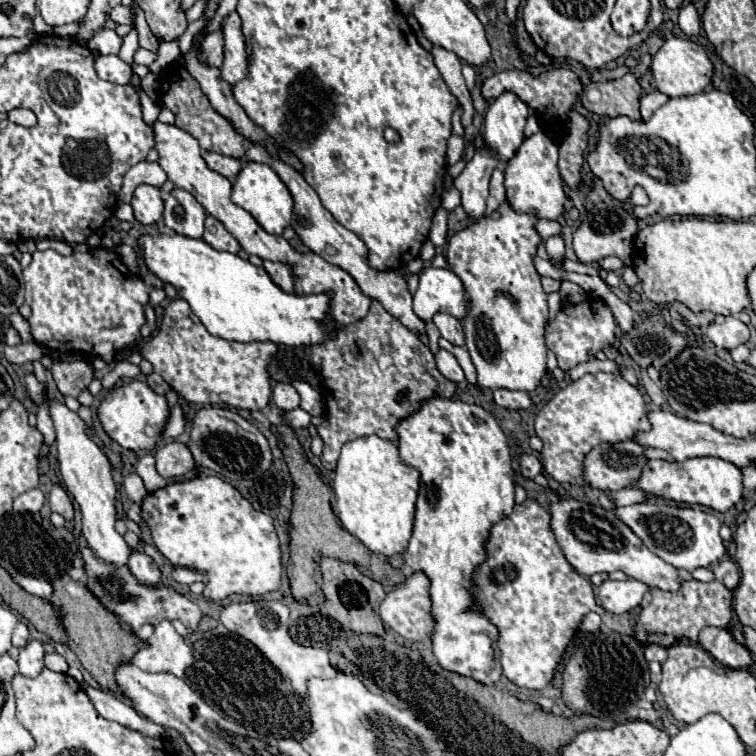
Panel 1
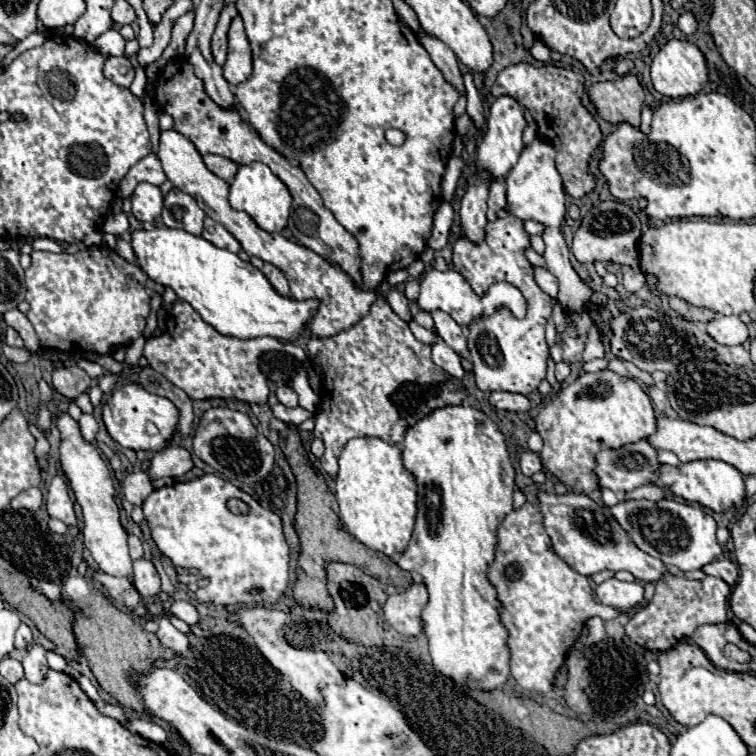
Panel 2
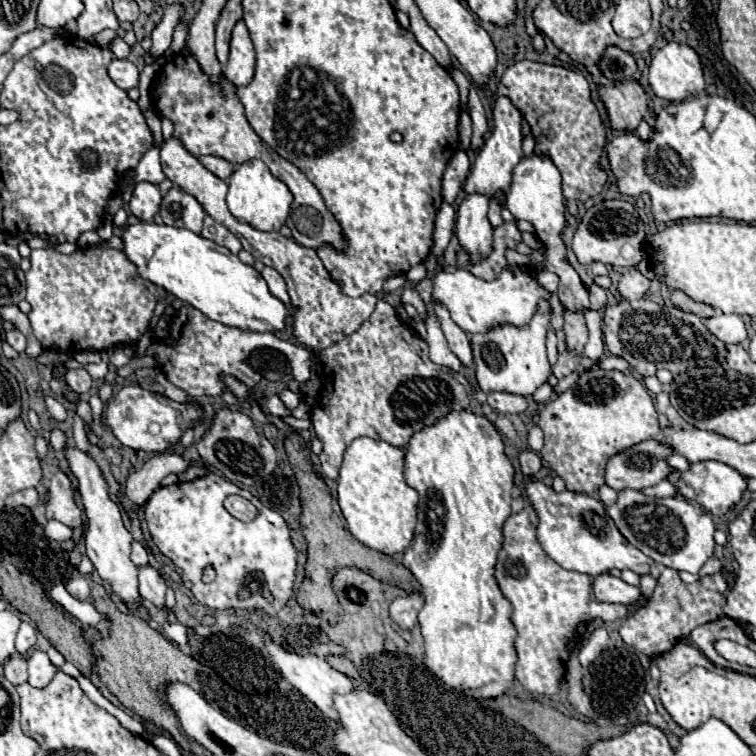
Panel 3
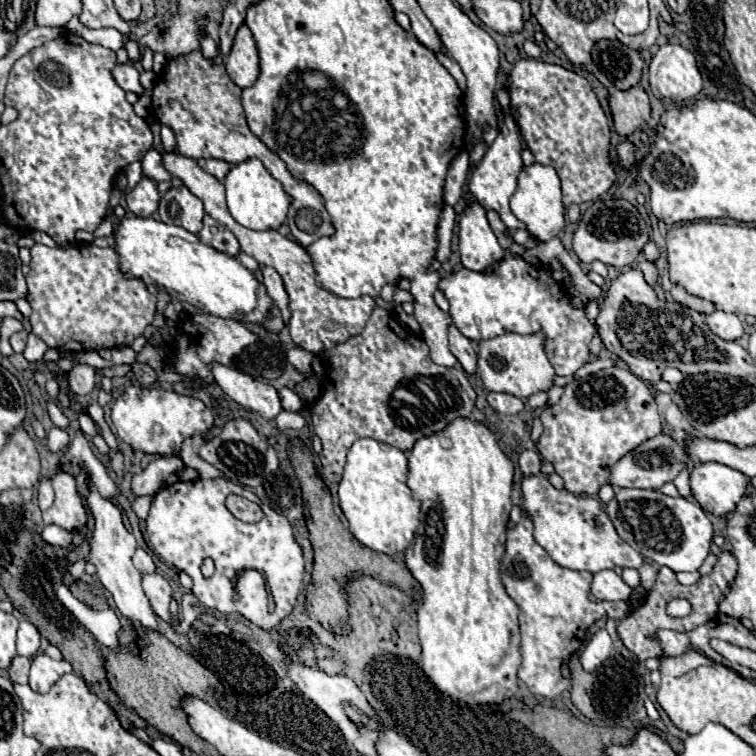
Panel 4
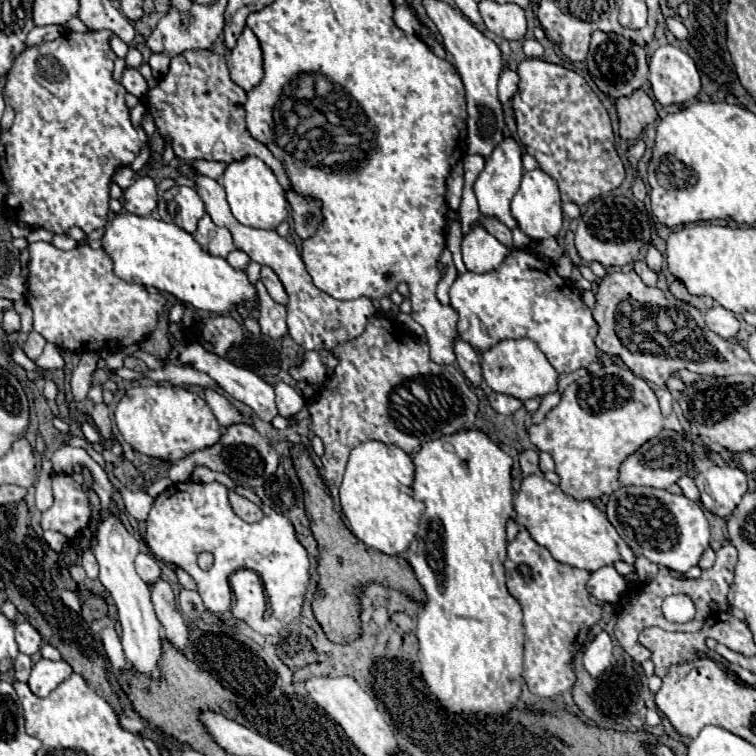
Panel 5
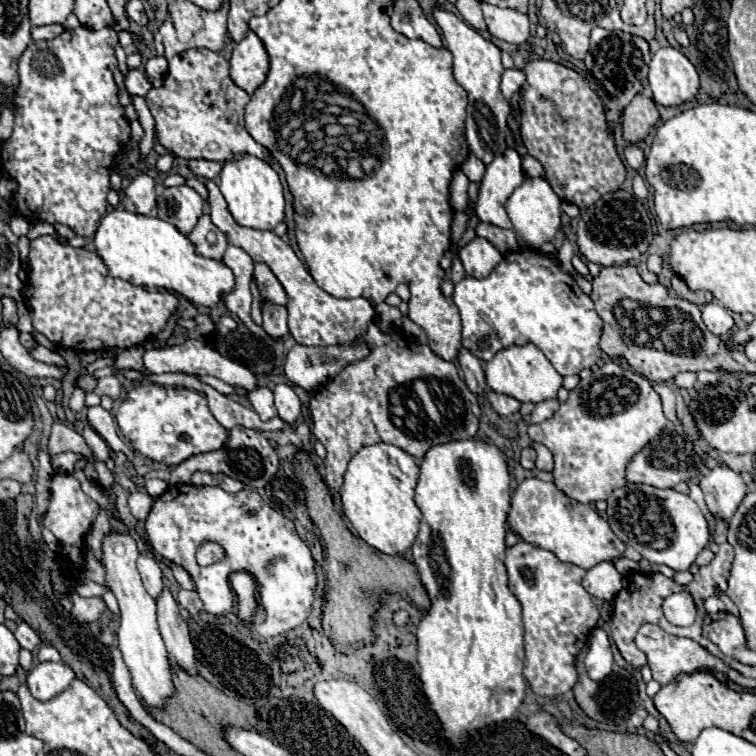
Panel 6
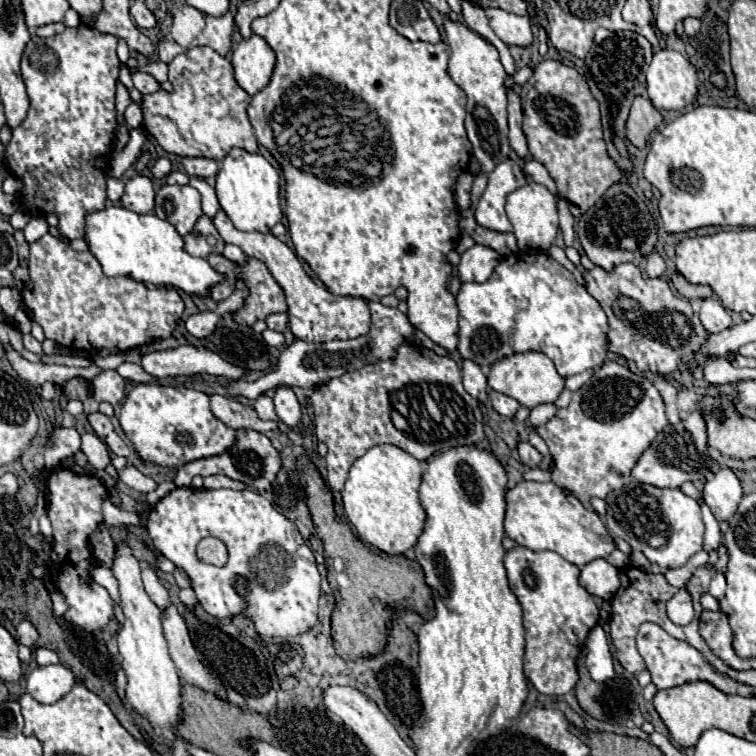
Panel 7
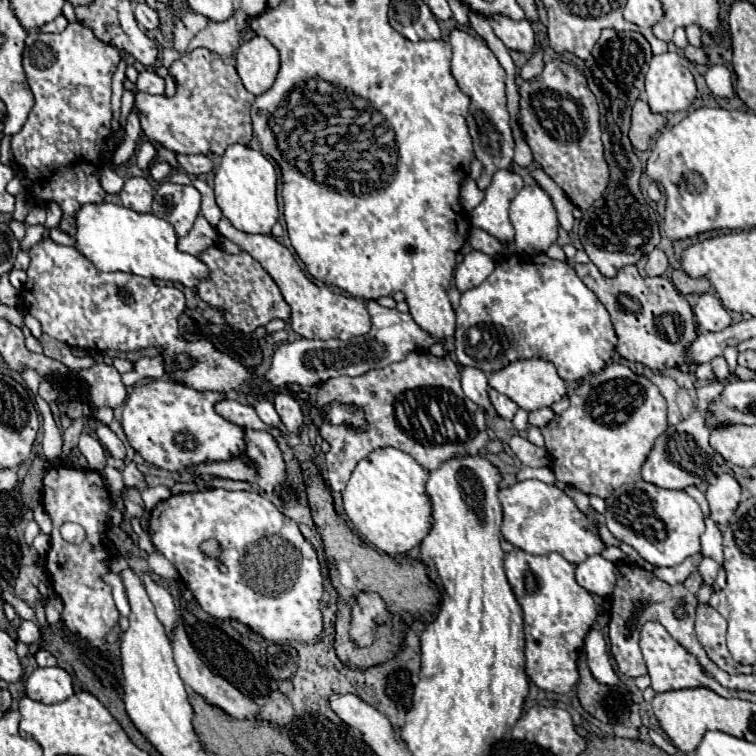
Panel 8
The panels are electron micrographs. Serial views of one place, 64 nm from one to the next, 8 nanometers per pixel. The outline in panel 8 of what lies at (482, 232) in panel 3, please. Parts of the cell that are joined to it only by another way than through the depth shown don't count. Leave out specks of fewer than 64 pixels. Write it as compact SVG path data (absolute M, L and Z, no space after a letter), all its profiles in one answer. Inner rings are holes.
M482 252L466 254L462 264L456 266L456 274L454 274L456 288L460 292L466 292L470 288L480 286L488 278L488 274L492 272L494 266L496 266L496 262L488 254L482 254Z

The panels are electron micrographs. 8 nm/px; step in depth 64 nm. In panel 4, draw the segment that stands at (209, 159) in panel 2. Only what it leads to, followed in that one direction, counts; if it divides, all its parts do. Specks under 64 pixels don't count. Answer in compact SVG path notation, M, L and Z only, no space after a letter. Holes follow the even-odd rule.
M210 158L210 160L198 160L198 166L204 170L204 172L208 172L208 174L212 174L214 178L218 178L218 180L222 180L226 174L228 174L228 168L230 168L230 164L228 162L224 162L224 160L214 160L214 158Z

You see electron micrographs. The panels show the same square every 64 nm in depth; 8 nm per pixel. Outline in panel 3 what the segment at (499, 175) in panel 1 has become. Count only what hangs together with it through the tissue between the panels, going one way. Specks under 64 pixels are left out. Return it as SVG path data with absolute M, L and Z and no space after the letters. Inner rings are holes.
M498 194L498 196L494 196L494 198L490 200L490 210L488 210L488 220L490 220L490 224L492 224L494 228L502 226L502 216L500 216L500 200L502 200L502 194Z

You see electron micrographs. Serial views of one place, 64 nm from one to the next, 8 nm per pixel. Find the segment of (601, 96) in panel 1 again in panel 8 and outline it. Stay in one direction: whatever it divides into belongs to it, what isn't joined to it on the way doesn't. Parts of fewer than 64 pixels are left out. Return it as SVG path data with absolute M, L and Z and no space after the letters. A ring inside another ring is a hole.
M638 100L634 104L634 112L632 112L632 128L630 128L630 142L636 150L646 150L652 136L666 126L666 116L662 114L654 114L650 112L648 104Z

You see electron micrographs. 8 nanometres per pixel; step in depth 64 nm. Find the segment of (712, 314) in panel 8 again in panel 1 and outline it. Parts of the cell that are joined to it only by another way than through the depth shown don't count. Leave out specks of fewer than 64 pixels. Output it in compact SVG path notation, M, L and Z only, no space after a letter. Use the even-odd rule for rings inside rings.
M726 316L724 322L712 322L706 330L706 336L714 342L716 348L732 350L740 344L746 344L750 338L750 330L744 322L734 316Z

